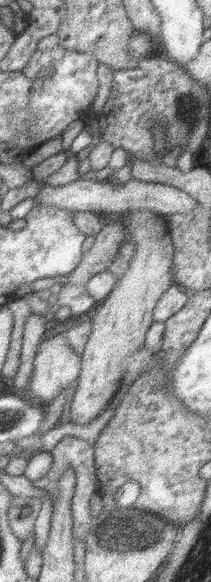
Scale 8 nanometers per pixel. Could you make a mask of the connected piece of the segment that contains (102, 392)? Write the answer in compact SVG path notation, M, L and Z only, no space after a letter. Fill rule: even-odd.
M134 211L128 213L128 237L136 247L128 271L120 279L116 279L110 295L98 303L96 315L90 319L92 331L84 345L82 369L76 379L76 391L70 401L70 423L88 425L96 417L100 417L110 399L120 391L124 361L128 355L136 353L144 341L150 325L154 323L154 309L164 291L174 285L174 249L168 235L168 227L162 215L154 215L150 211Z

